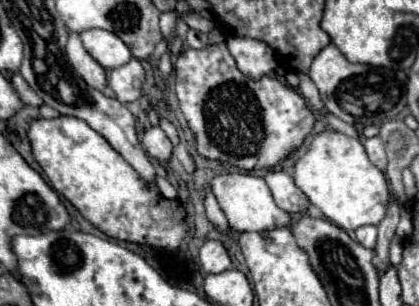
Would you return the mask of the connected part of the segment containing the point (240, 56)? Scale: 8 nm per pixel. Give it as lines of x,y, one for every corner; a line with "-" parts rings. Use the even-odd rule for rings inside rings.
228,36
226,42
230,54
236,58
238,68
246,76
260,78
276,70
278,60
268,44
262,44
260,40
250,40
246,36

